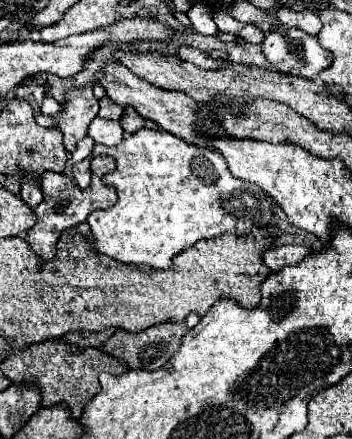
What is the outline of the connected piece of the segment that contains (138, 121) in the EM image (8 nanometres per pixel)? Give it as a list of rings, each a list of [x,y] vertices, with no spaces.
[[[125,107],[123,109],[123,117],[119,119],[119,123],[125,129],[125,133],[135,133],[135,131],[139,131],[143,127],[155,129],[155,123],[149,121],[149,119],[145,119],[145,117],[141,117],[133,107]]]

